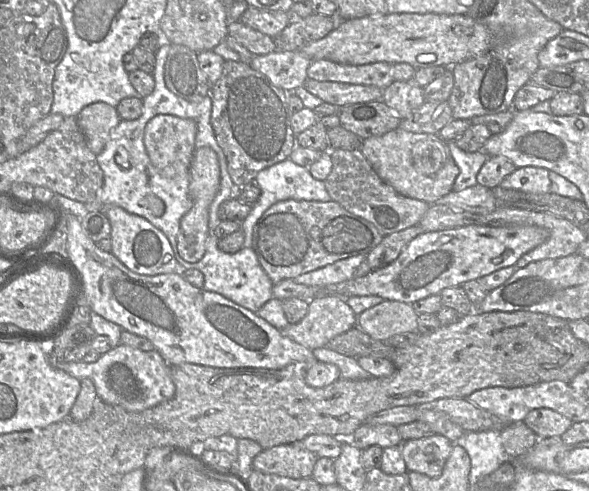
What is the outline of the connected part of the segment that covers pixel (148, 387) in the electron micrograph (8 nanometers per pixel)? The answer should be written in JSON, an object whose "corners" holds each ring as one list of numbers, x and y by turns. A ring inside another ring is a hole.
{"corners":[[119,344,111,348,94,363,62,362,49,351,51,364,79,381,88,378,93,381,97,395,103,402,120,407,128,413,139,413,172,399,175,384,170,366,155,349,142,351,128,345]]}

